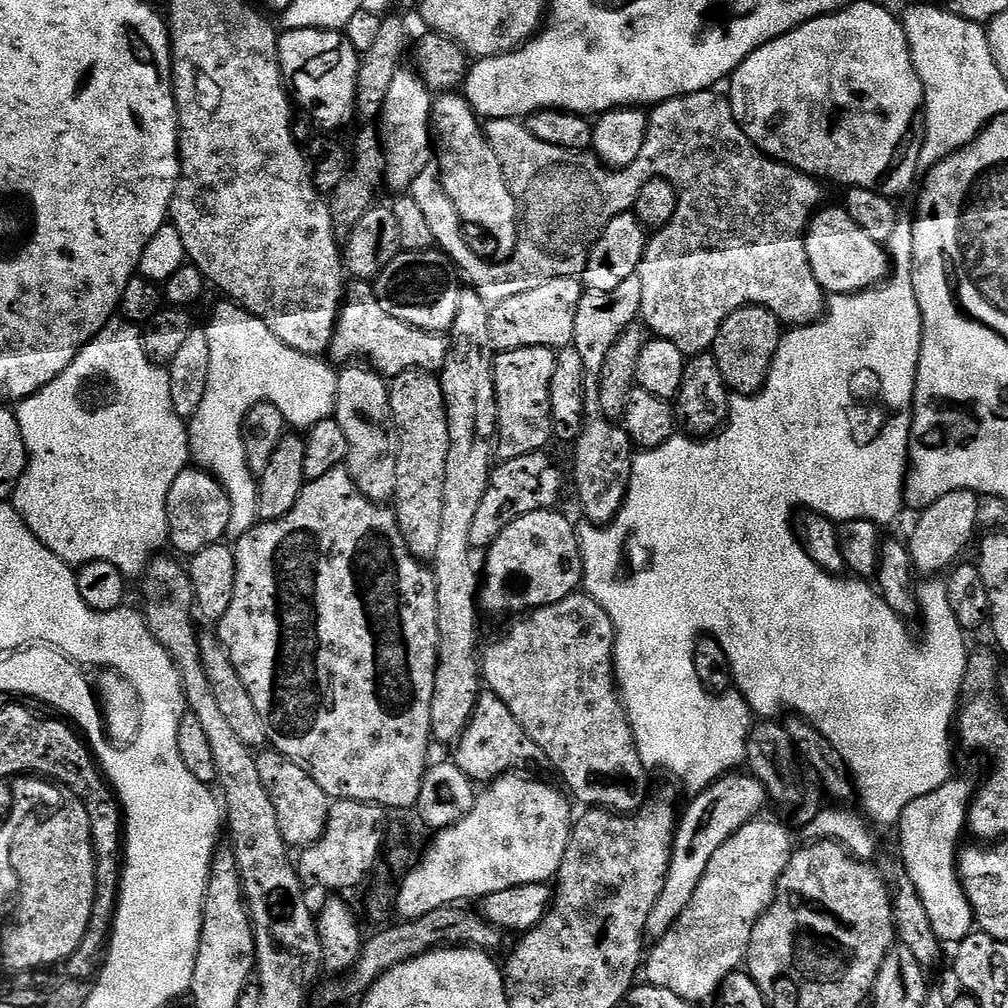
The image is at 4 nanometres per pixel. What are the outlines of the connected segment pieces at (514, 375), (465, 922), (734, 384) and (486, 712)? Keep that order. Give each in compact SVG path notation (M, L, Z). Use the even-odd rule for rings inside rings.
M522 347L499 353L494 366L497 408L496 454L510 460L535 454L553 439L550 386L555 372L557 353L548 347Z
M456 906L439 908L423 915L420 920L396 922L393 928L384 928L381 932L374 933L372 937L369 935L364 941L359 958L348 969L346 978L332 978L327 981L329 984L319 985L318 996L320 992L321 1002L344 1004L347 1000L355 1001L371 990L383 972L393 968L395 964L409 960L412 956L421 956L423 952L432 951L434 946L465 946L487 952L493 951L492 948L502 939L500 930L477 913L470 914L462 909Z
M751 304L734 310L721 324L717 338L710 352L716 357L722 378L733 393L741 396L754 396L763 388L774 362L774 354L780 345L782 321L769 310Z
M487 690L481 691L474 714L470 722L464 728L464 733L454 745L454 761L461 768L462 773L469 777L473 782L491 782L499 776L511 773L513 770L520 770L523 764L532 764L536 768L545 767L546 761L544 751L526 734L526 730L510 714L510 706L502 702L492 692Z

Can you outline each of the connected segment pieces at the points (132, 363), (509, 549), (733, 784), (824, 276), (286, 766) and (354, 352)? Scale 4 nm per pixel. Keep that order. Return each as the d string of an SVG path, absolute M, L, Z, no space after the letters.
M131 322L116 323L107 324L77 354L74 362L70 362L70 366L66 366L66 370L62 370L62 374L58 374L58 378L54 378L54 382L50 382L42 390L38 390L32 396L27 396L26 399L15 405L16 421L22 430L22 438L28 451L28 465L14 493L14 507L33 534L65 564L79 566L101 560L118 566L118 570L125 578L132 578L132 576L139 577L153 557L159 553L156 551L163 544L169 543L168 495L170 486L174 486L174 478L178 478L178 474L182 474L185 468L189 467L190 453L188 451L187 427L175 412L174 402L171 401L171 382L168 378L167 367L150 359L144 348L144 333L137 325Z
M549 507L526 513L510 522L491 541L484 568L482 564L482 579L478 584L478 604L483 611L485 608L492 616L508 616L511 612L527 614L562 602L581 587L584 579L584 558L580 555L580 536L575 526L558 511Z
M725 774L704 791L693 795L690 800L692 805L679 817L679 827L689 828L688 836L684 844L680 838L672 842L672 861L668 864L666 882L646 922L646 933L653 941L661 940L678 922L690 898L694 898L694 890L698 890L698 882L702 882L702 874L706 874L710 858L714 858L714 850L725 844L739 828L746 826L763 813L760 811L764 808L764 802L766 803L766 793L762 782L751 774L736 775L738 774Z
M823 208L807 221L804 249L810 270L825 293L841 296L851 292L865 292L887 280L890 275L890 256L885 245L874 242L870 234L866 234L866 230L862 230L862 226L850 218L847 208Z
M283 751L259 753L256 756L256 765L258 778L262 778L262 786L266 786L266 794L274 806L274 818L277 819L284 843L296 850L316 844L324 832L330 807L330 799L322 787L310 778L310 774L288 759Z
M352 280L347 285L327 355L340 366L349 362L367 362L385 378L413 370L436 374L446 362L449 343L447 335L424 332L406 322L398 322L398 318L390 318L390 314L382 310L373 285L367 280Z

